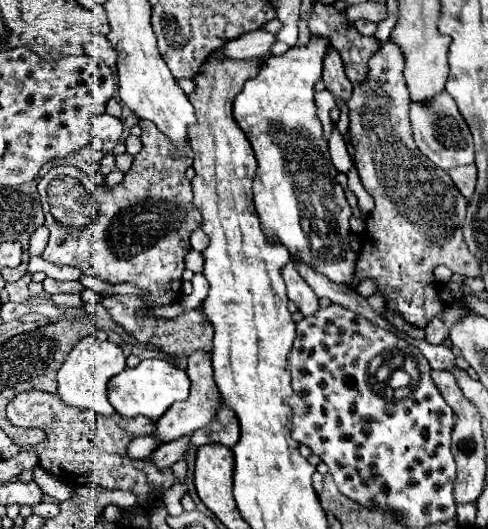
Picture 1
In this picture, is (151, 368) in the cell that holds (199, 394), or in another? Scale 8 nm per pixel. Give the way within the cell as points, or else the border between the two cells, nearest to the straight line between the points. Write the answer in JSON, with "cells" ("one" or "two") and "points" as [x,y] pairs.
{"cells":"two","points":[[155,422],[160,420],[160,417],[174,403],[184,402],[186,399],[189,399],[191,381],[186,371]]}

